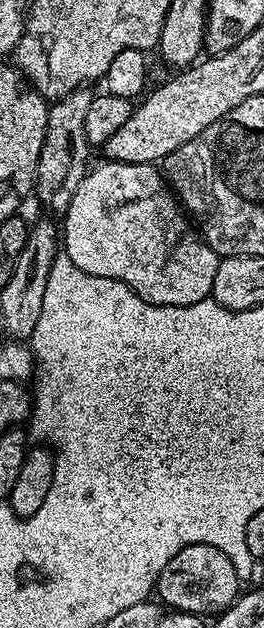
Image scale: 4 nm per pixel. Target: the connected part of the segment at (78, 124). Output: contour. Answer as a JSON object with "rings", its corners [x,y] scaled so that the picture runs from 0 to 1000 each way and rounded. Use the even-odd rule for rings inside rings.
{"rings":[[[318,139],[307,142],[284,142],[261,151],[227,154],[220,161],[189,162],[186,172],[178,175],[178,207],[170,209],[170,228],[155,228],[155,247],[140,253],[140,272],[133,274],[133,298],[125,303],[129,312],[140,315],[148,312],[148,320],[182,333],[193,339],[212,339],[212,342],[235,342],[254,338],[261,323],[277,323],[277,311],[292,311],[292,298],[307,298],[314,290],[314,280],[337,274],[337,261],[330,263],[330,255],[341,253],[345,244],[352,244],[348,232],[333,231],[322,221],[322,182],[337,178],[337,164],[352,153],[348,143],[341,140]]]}

